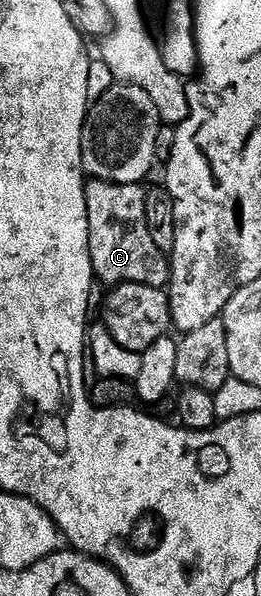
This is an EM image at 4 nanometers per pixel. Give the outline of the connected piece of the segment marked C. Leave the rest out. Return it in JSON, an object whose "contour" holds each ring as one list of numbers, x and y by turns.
{"contour":[[86,181,85,204,89,221,89,255,94,275,108,284,134,282,162,288,169,285,169,259,151,240,147,228,144,185,115,186,111,182]]}

